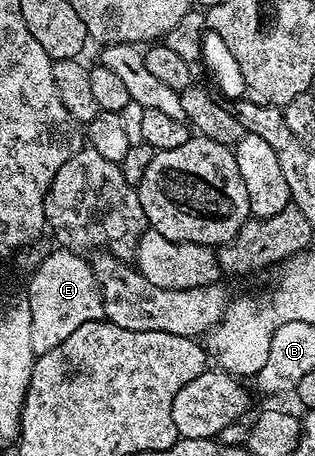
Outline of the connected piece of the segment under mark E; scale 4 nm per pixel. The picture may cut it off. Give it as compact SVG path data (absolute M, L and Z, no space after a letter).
M55 249L36 267L28 283L26 301L30 305L30 345L47 349L62 345L74 329L86 321L104 319L104 295L92 271L92 264L83 254Z

